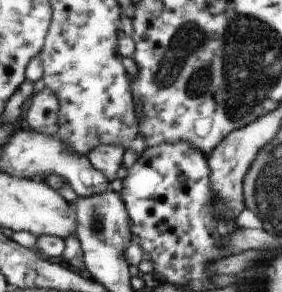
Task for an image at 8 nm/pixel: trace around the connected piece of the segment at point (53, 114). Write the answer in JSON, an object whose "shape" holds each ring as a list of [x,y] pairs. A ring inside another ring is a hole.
{"shape":[[[46,86],[30,98],[26,115],[20,121],[25,127],[41,134],[54,134],[57,130],[59,103],[56,94]]]}

